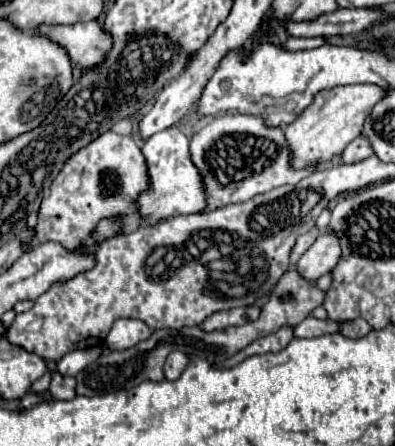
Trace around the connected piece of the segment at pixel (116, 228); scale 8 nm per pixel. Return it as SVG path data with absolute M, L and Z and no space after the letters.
M109 216L109 218L103 218L95 226L95 230L91 232L91 236L93 236L95 244L101 246L103 242L119 236L121 234L121 228L123 228L123 216Z

